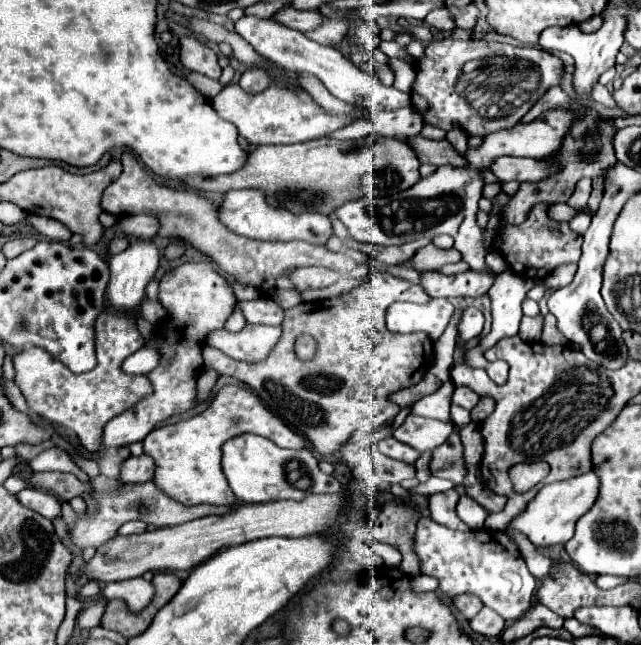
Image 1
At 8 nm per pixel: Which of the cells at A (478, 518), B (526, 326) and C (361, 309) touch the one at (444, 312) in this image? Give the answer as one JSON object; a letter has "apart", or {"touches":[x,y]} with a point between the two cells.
{"A":"apart","B":"apart","C":{"touches":[409,332]}}

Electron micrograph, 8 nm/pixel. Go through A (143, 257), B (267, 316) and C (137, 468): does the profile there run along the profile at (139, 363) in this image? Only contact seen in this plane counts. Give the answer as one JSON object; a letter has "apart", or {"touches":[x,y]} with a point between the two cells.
{"A":"apart","B":"apart","C":"apart"}

